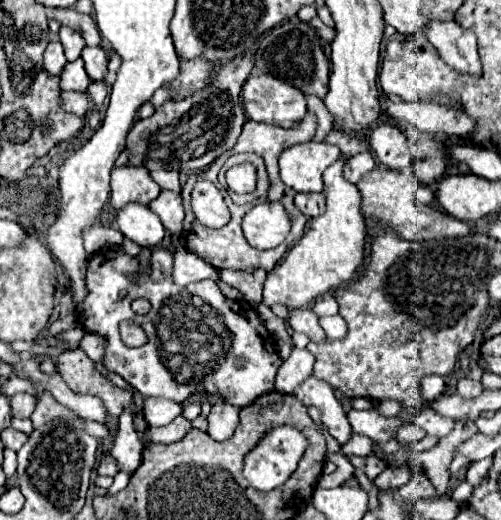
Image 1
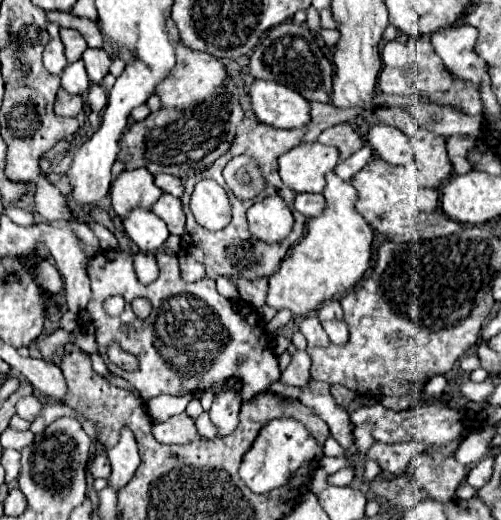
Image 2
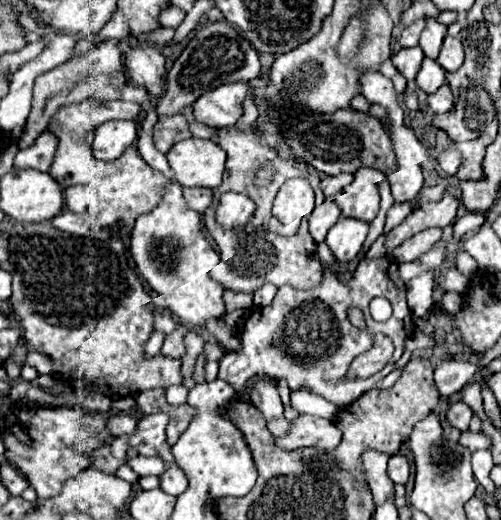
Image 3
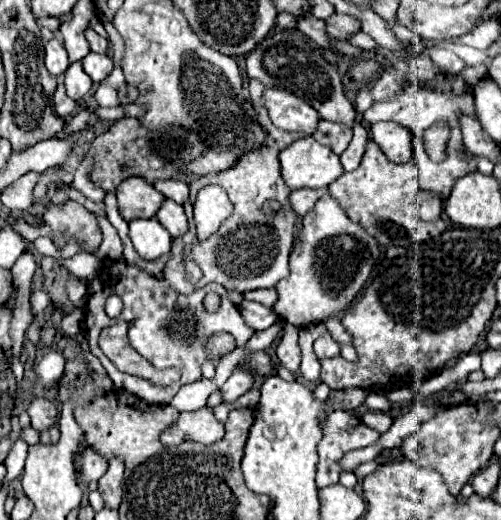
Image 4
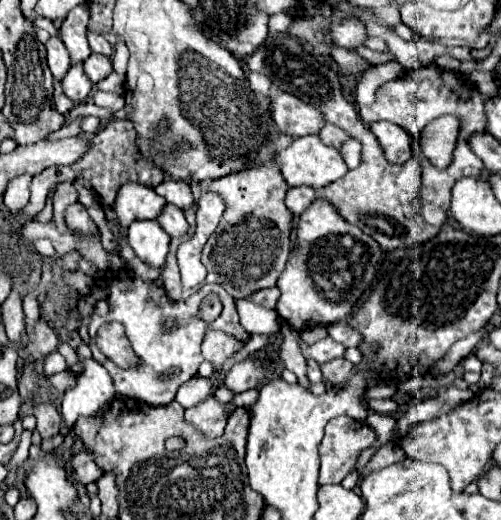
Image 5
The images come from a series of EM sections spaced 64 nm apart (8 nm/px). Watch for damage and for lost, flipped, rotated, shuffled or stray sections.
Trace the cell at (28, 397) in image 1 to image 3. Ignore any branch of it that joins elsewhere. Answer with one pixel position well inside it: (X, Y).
(458, 414)

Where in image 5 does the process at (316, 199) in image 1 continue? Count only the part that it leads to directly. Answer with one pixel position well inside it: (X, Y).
(298, 199)

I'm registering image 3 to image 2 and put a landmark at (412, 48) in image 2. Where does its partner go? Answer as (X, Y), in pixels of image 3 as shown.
(93, 45)

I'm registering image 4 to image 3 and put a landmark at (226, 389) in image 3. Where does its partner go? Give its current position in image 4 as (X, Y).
(269, 386)

